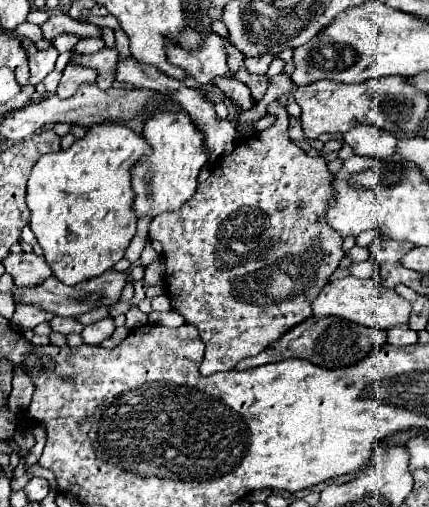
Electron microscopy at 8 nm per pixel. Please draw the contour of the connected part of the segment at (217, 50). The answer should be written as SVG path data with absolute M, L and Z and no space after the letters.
M210 34L194 54L176 44L166 46L166 52L168 52L168 62L180 66L188 76L192 76L202 86L212 84L212 78L232 76L226 64L228 52L218 34Z

